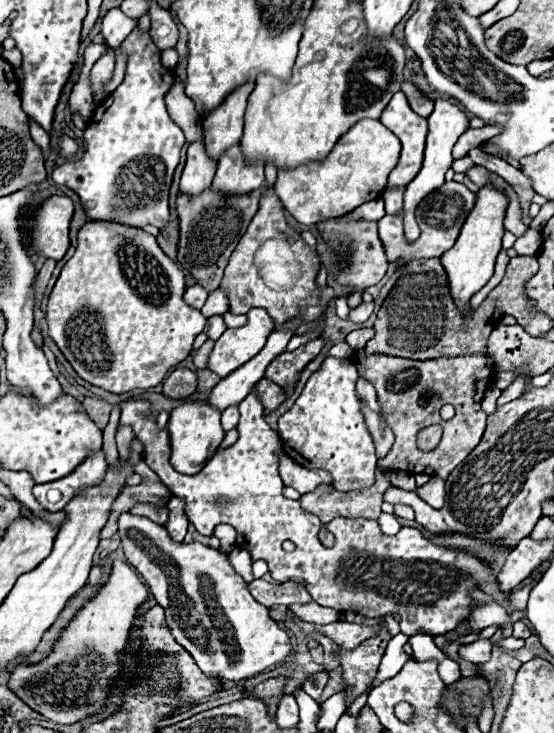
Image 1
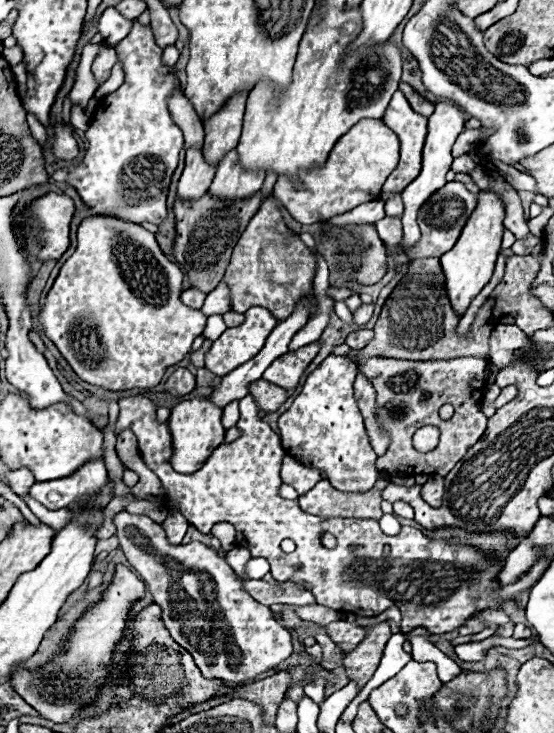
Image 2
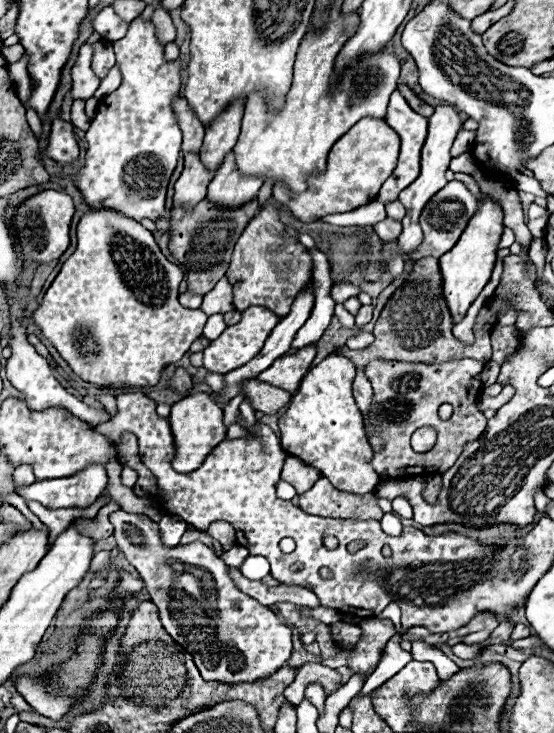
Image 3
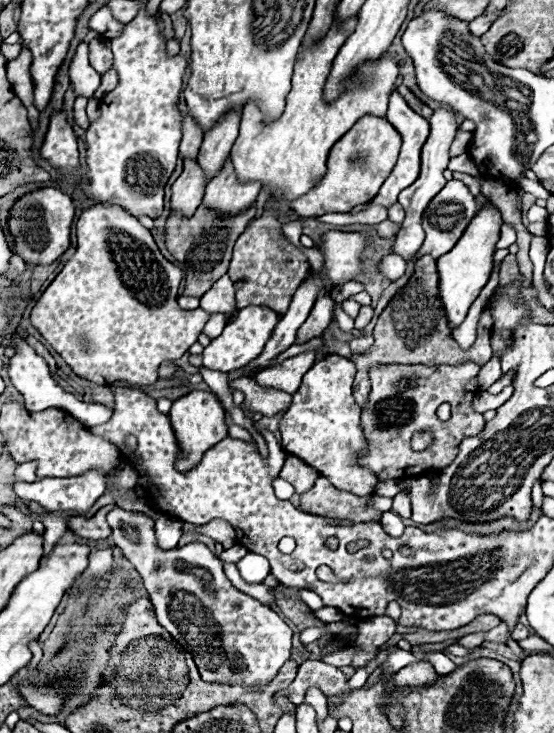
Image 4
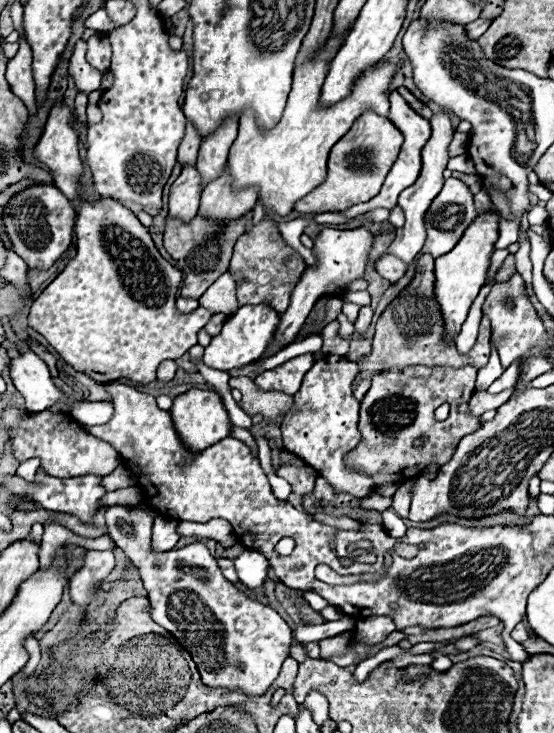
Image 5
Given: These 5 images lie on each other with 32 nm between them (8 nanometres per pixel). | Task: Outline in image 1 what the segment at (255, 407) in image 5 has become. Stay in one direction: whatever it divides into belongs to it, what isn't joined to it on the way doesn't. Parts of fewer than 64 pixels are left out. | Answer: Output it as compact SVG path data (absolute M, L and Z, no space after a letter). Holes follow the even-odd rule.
M262 378L260 382L254 384L254 392L258 394L264 410L276 410L284 400L286 400L286 394L282 388L278 388L274 382L266 382L266 378Z

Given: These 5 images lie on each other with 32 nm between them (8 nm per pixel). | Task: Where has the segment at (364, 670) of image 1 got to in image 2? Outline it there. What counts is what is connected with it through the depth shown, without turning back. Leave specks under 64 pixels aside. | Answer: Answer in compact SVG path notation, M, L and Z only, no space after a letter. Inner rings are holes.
M378 622L366 627L367 636L352 651L344 652L343 665L346 666L348 678L358 680L360 688L372 678L374 670L380 664L386 642L392 636L388 622Z

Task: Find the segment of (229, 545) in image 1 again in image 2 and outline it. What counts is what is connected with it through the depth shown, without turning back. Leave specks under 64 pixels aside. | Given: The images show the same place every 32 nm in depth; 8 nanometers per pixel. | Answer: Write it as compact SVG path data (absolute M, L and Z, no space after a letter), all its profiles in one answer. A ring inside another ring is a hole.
M218 522L218 524L214 524L214 526L212 526L210 534L212 534L214 538L218 538L218 540L220 540L220 544L222 544L222 550L224 550L224 552L228 552L228 550L232 550L232 548L234 548L234 536L236 536L234 526L228 526L226 522Z

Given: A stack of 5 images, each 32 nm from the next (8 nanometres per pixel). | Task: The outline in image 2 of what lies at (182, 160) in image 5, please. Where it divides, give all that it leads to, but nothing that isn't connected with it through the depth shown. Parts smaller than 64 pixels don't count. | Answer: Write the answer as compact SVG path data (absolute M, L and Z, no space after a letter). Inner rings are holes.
M180 88L170 98L170 112L174 116L174 122L184 132L184 150L200 148L202 146L202 140L204 140L202 120L198 118L198 114L194 114L194 108L190 108L188 98L182 94Z

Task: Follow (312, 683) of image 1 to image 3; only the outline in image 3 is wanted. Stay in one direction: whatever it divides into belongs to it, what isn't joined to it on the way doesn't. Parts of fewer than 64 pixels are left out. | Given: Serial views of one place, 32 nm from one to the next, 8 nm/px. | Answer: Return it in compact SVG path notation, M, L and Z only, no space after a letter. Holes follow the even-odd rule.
M310 684L310 686L306 688L306 700L318 708L318 714L320 714L320 716L324 714L326 694L324 694L324 690L322 690L320 684Z

